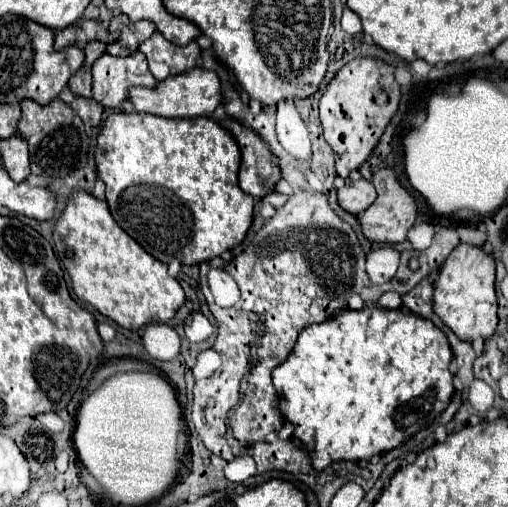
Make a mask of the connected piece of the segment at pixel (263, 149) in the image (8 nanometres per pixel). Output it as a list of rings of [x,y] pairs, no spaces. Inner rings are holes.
[[[228,119],[228,123],[222,123],[226,129],[230,129],[230,133],[234,135],[234,139],[240,145],[242,151],[242,165],[240,165],[240,187],[242,191],[246,191],[248,195],[252,195],[256,201],[264,199],[266,195],[276,191],[276,183],[280,181],[280,167],[276,165],[276,155],[270,151],[268,143],[250,127],[244,127],[242,123],[238,123],[236,119]]]

